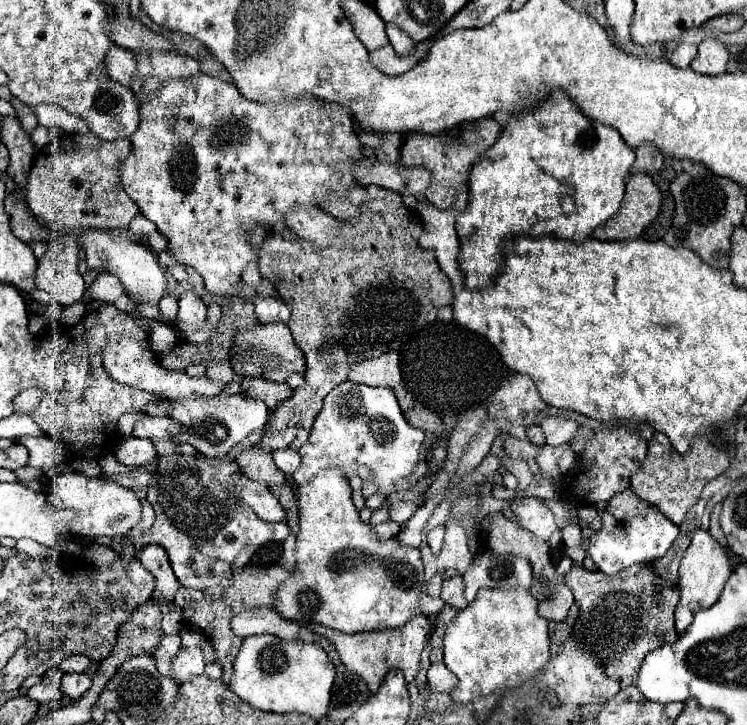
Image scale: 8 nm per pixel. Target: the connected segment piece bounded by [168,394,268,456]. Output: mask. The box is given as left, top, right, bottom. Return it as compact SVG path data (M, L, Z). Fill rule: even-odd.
M220 394L214 398L204 398L204 396L190 396L186 400L172 400L170 408L168 408L168 416L174 418L176 422L180 422L184 428L198 428L204 426L208 428L210 424L224 424L226 428L226 438L224 442L202 442L202 440L192 440L192 446L208 456L226 456L232 446L236 446L240 440L244 440L248 434L252 434L258 428L264 428L264 424L268 422L268 408L266 404L258 402L258 400L250 400L248 396L242 394Z

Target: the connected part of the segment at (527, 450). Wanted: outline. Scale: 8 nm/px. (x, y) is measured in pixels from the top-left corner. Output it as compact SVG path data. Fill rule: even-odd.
M512 436L504 438L502 448L504 448L504 452L506 452L510 458L516 458L516 460L520 460L520 458L526 460L526 458L532 458L532 456L538 454L538 448L536 448L534 444L530 444L528 440L512 438Z

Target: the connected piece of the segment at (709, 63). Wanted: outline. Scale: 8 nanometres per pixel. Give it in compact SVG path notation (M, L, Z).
M708 38L698 44L698 56L692 60L690 68L700 74L722 74L726 72L728 56L730 54L720 40Z

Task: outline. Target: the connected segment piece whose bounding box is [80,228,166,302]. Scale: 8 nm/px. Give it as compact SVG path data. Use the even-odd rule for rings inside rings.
M90 228L84 230L80 244L86 252L86 264L90 270L114 274L116 278L120 278L126 292L136 294L140 302L158 302L166 294L166 280L158 266L158 258L146 246L122 238L120 234L112 234L106 230L90 230Z

